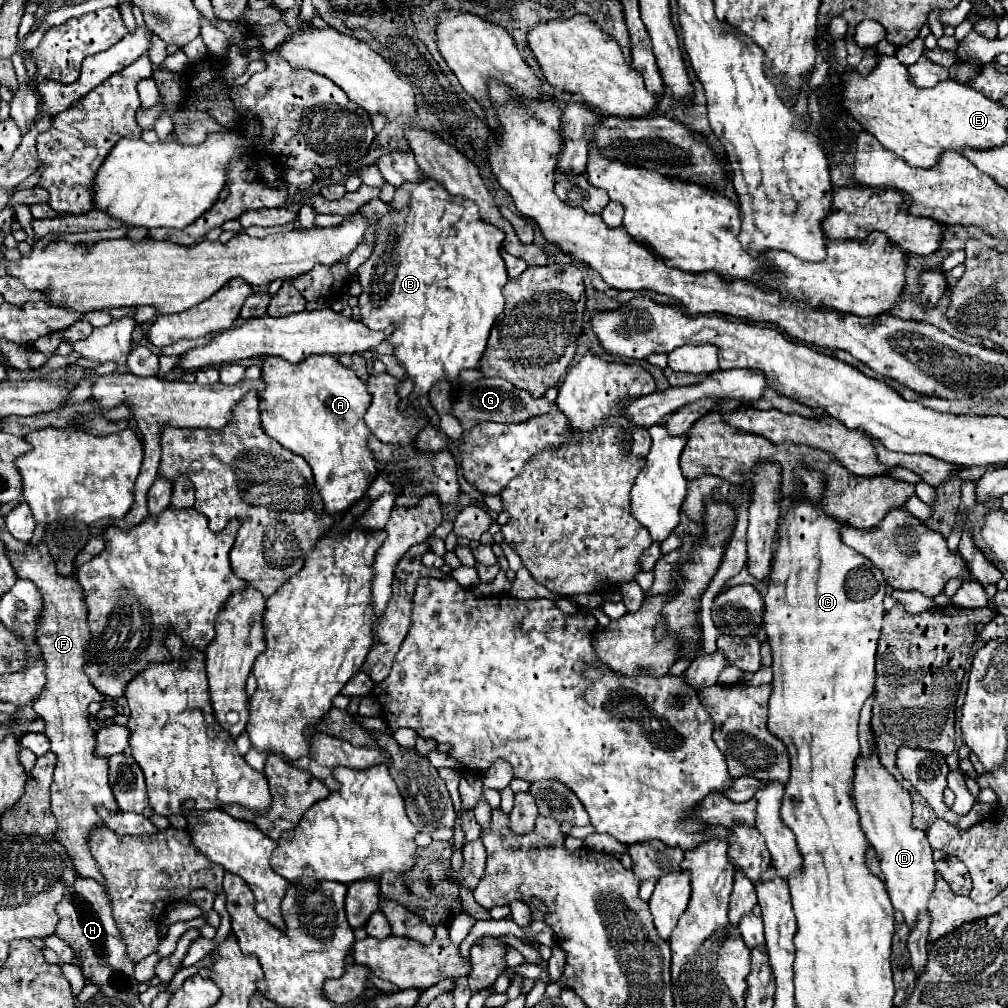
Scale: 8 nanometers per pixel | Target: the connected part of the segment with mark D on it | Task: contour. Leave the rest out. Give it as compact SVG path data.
M859 755L855 761L855 777L851 783L851 797L859 813L859 823L873 849L879 855L881 871L885 875L887 893L897 911L905 915L909 927L915 925L917 913L927 909L929 895L935 887L935 863L931 847L923 831L911 825L911 795L903 789L897 779L881 765L879 757Z

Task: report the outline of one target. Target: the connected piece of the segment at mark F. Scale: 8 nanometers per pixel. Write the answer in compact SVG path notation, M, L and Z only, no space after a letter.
M29 545L27 551L15 553L7 549L9 563L13 565L19 579L29 579L35 583L43 597L43 611L39 615L35 641L45 661L47 683L41 695L33 701L33 711L45 721L45 735L51 741L51 751L57 755L53 785L51 785L51 813L57 819L55 839L73 857L75 871L83 877L103 881L91 853L87 851L87 835L101 823L95 813L95 805L105 805L109 811L117 811L109 781L107 781L107 759L95 757L95 731L89 725L87 707L93 701L103 701L105 697L95 691L83 667L89 663L89 643L91 633L87 627L87 607L83 607L81 587L75 577L57 575L55 563L47 551L47 545Z

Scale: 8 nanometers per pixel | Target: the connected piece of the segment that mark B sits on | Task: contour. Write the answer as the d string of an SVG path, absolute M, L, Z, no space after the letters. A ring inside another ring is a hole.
M425 177L419 179L419 183L403 183L401 187L397 187L393 201L389 203L391 211L381 215L377 221L377 231L375 231L375 247L371 257L357 269L357 277L359 283L363 287L363 293L359 297L359 307L361 307L361 321L369 327L369 329L385 329L389 325L395 325L395 331L387 337L387 341L395 347L393 355L403 363L403 367L407 369L409 377L415 383L415 389L411 393L411 399L419 397L419 395L427 395L429 389L439 381L439 379L453 379L459 375L461 369L477 369L477 363L487 347L487 339L489 339L489 331L495 323L495 319L501 315L503 311L503 287L509 281L507 277L507 269L505 269L505 261L501 257L501 243L505 239L505 233L501 229L497 229L491 223L485 223L479 217L479 209L473 201L467 201L463 197L453 197L451 193L445 191L443 185L439 185L439 181Z

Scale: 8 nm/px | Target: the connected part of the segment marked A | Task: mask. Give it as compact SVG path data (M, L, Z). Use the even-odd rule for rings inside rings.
M313 355L297 365L279 357L263 357L261 381L265 383L259 395L263 431L311 465L325 511L341 517L341 513L365 497L377 475L375 459L367 447L371 431L367 431L363 421L371 403L365 383L353 369L343 367L331 355Z

